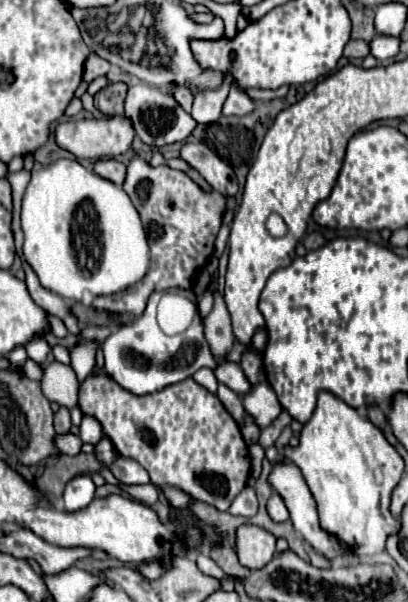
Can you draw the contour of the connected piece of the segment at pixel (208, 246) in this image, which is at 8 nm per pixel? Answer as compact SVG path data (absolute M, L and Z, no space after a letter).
M138 155L132 157L126 167L124 191L130 195L142 217L152 253L152 265L140 283L134 283L116 295L94 297L92 305L102 311L132 313L134 317L140 317L152 291L166 291L172 287L192 289L198 271L214 253L214 241L222 225L226 199L216 191L214 197L208 197L184 171L170 169L168 165L152 167Z

